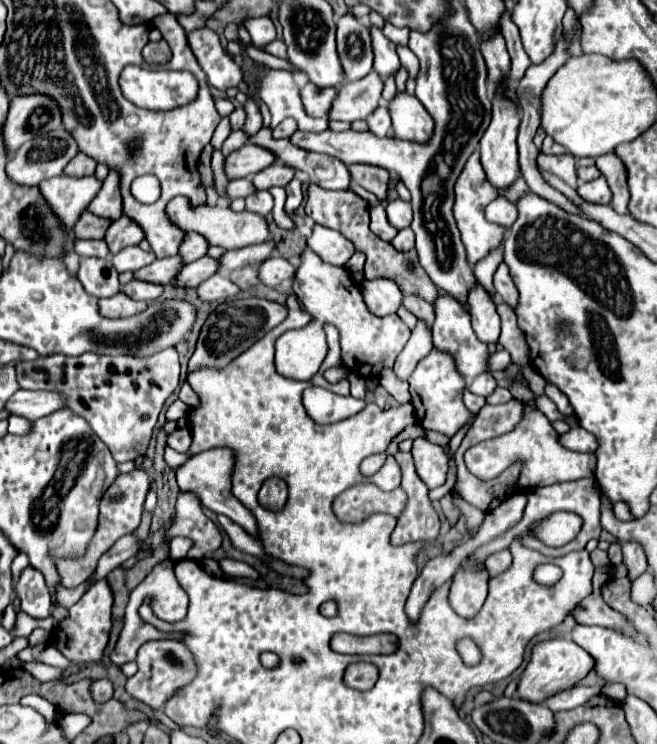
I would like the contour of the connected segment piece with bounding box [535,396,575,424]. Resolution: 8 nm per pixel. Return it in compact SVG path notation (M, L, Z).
M537 396L535 406L537 406L537 408L539 408L551 422L553 422L553 420L567 420L569 424L575 422L575 418L565 418L565 416L561 416L559 410L557 410L557 406L553 404L553 400L551 400L549 396Z

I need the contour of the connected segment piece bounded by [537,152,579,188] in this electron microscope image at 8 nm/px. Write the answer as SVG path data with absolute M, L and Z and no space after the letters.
M539 152L537 156L537 164L539 168L545 168L549 172L553 172L555 176L559 176L561 180L565 180L569 186L577 188L579 182L577 182L577 172L575 172L575 160L571 154L543 154Z

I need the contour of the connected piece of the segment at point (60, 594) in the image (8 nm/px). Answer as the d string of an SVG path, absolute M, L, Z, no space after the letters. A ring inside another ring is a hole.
M61 586L61 590L57 590L56 606L69 609L79 601L85 592L87 592L87 590L81 590L81 586L77 586L77 590L65 590L65 588Z

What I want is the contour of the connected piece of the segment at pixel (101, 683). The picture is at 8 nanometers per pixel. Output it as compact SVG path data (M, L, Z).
M97 680L95 682L95 702L107 702L107 700L111 700L111 694L113 694L111 680Z

